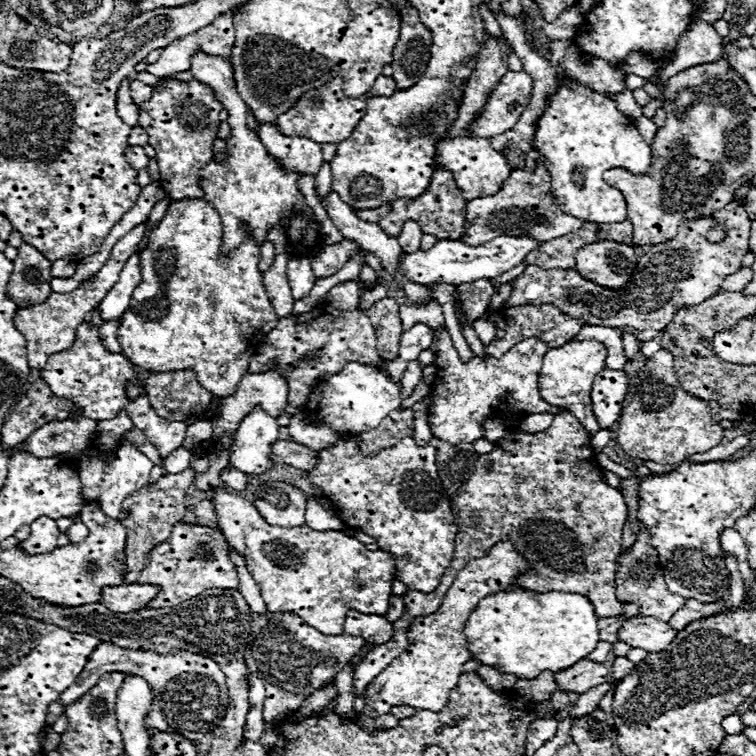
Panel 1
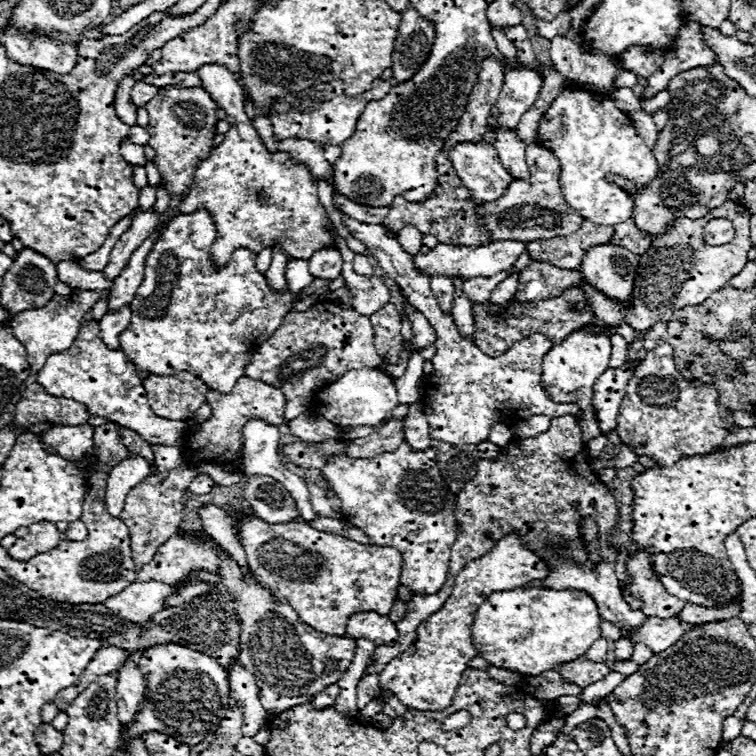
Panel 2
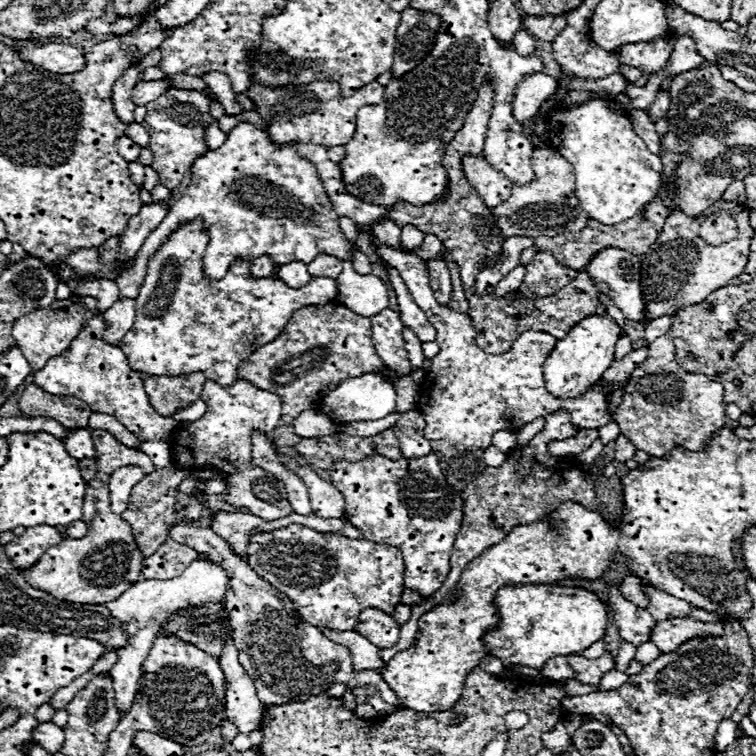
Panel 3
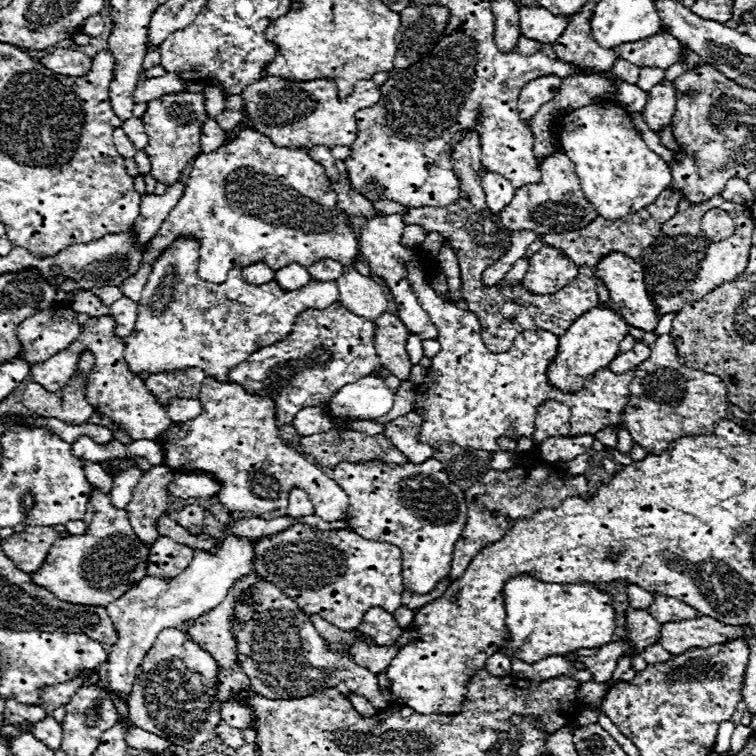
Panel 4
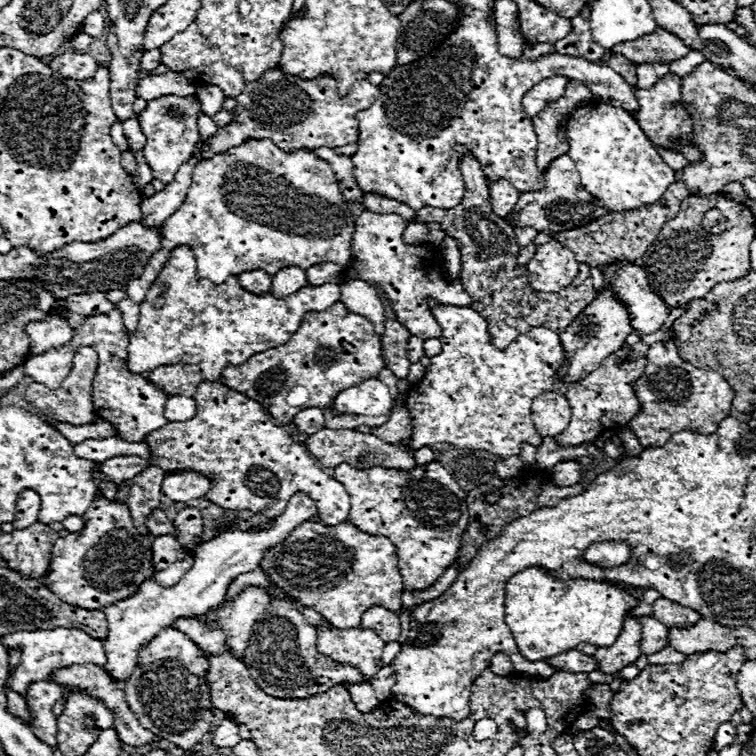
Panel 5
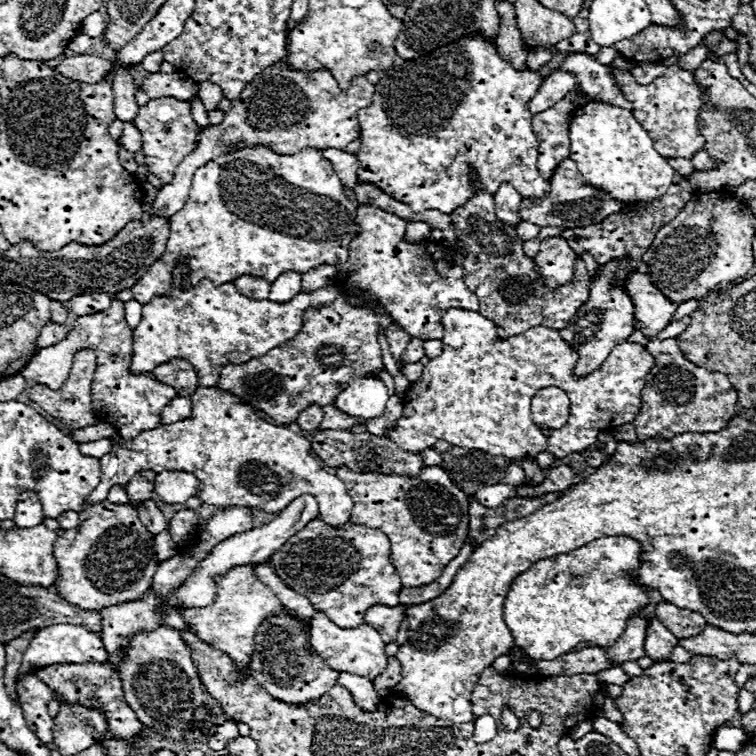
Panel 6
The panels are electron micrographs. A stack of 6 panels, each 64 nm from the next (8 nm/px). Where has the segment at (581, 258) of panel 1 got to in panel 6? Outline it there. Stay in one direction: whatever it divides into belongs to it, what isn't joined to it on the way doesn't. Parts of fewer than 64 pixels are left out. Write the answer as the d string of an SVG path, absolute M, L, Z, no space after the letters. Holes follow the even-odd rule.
M642 272L632 274L626 286L628 294L632 294L632 300L636 302L636 330L640 330L644 336L660 334L672 322L676 304L668 300Z

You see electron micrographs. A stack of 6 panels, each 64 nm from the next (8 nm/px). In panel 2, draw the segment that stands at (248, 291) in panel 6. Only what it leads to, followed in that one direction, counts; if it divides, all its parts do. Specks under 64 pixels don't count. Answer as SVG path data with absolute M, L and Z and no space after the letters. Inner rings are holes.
M262 250L256 258L256 270L264 274L270 268L270 264L272 264L272 250Z

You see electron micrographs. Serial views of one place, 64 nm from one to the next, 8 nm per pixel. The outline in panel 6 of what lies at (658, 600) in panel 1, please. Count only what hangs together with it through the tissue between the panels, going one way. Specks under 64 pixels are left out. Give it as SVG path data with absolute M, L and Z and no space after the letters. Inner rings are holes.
M668 602L656 604L656 618L660 618L660 622L664 622L664 626L668 626L668 630L672 630L672 634L676 634L676 638L696 636L706 626L706 620L702 614L678 608Z

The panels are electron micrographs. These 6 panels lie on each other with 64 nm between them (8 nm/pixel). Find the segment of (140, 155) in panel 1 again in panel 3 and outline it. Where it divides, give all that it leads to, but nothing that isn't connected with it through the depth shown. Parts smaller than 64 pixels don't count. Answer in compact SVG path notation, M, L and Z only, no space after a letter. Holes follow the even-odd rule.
M124 134L116 140L116 150L118 150L118 154L120 154L124 160L128 160L128 162L136 160L138 154L140 154L140 146L136 146L136 144L134 144L130 138L126 138Z

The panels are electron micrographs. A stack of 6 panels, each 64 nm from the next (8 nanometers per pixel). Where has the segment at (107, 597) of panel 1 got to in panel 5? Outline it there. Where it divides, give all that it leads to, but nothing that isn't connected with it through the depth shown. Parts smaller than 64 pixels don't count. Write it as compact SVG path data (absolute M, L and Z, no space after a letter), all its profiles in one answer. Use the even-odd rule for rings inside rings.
M298 492L290 498L286 510L278 518L274 518L272 528L256 530L256 532L242 532L242 530L224 532L218 538L200 544L194 550L196 558L194 558L192 570L188 570L188 574L184 574L184 578L176 586L162 588L152 578L152 580L144 582L144 586L140 586L140 590L134 596L104 608L106 622L108 622L108 638L104 638L104 650L106 650L108 662L104 664L104 668L118 682L126 680L132 674L132 670L136 668L138 650L144 642L150 642L164 626L172 626L172 622L176 618L194 618L194 616L204 614L204 610L218 606L222 602L232 578L258 568L264 554L272 546L284 542L296 526L314 518L316 512L318 512L318 508L316 508L314 500L308 494Z

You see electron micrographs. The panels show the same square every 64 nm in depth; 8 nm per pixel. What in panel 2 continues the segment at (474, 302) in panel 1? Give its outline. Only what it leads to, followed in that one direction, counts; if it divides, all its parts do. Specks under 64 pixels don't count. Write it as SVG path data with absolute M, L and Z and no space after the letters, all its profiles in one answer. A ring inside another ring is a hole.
M514 266L502 270L502 272L494 274L494 276L488 276L488 278L478 276L478 278L466 280L466 282L464 282L464 294L466 294L466 298L472 300L472 302L486 302L486 300L490 300L490 292L492 292L504 278L508 278L508 276L512 274L512 270L514 270Z

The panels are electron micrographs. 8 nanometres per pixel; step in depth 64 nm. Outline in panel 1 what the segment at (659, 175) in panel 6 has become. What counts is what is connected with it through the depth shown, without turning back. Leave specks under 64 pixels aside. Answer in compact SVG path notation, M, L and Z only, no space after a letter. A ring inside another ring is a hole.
M562 78L558 92L550 98L546 112L540 116L532 146L548 160L548 170L552 170L552 190L562 210L582 222L612 224L626 220L628 210L622 192L608 186L602 180L602 174L612 168L646 174L652 166L650 146L644 142L632 120L616 108L614 100L568 78ZM574 168L582 168L582 184L572 182Z

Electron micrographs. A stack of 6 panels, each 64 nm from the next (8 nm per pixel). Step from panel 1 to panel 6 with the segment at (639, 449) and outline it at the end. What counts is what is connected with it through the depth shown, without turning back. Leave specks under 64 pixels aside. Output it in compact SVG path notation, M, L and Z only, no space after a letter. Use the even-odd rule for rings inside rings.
M652 338L646 346L648 352L656 356L656 366L646 378L646 386L642 390L642 408L632 422L638 438L652 438L658 434L672 438L680 432L718 432L726 428L736 416L738 406L738 394L730 380L724 374L708 372L686 360L674 338Z

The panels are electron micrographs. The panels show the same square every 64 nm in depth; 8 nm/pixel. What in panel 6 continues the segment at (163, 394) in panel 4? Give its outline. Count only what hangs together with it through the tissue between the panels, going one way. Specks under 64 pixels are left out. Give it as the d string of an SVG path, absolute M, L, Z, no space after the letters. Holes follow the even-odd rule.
M174 358L166 364L160 364L152 374L156 376L156 380L176 388L180 396L190 396L198 388L198 376L194 372L194 366L184 358Z

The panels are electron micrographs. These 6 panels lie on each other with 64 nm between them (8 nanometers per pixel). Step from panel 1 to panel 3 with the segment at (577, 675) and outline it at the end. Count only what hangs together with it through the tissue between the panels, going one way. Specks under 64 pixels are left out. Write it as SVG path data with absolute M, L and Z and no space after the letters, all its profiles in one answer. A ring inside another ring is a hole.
M608 650L604 656L600 656L596 660L588 660L584 656L572 654L572 656L568 656L568 664L576 670L578 682L596 686L602 680L602 676L614 668L614 656Z

